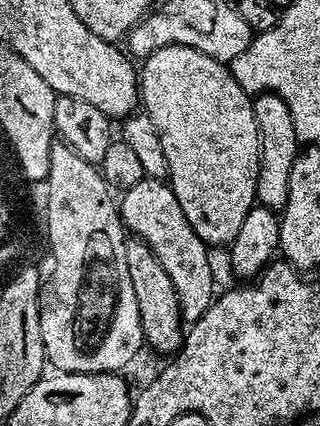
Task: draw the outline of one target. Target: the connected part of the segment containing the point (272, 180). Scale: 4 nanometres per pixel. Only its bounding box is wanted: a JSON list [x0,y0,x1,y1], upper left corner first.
[252,92,302,210]

